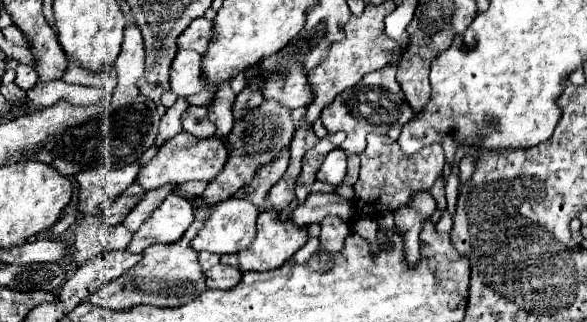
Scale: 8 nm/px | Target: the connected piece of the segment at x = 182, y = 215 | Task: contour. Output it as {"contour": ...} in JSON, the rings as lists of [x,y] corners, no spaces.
{"contour":[[[168,195],[150,215],[150,219],[146,219],[144,225],[136,231],[128,245],[128,251],[142,253],[148,245],[154,243],[176,243],[192,225],[192,219],[194,207],[178,195]]]}

